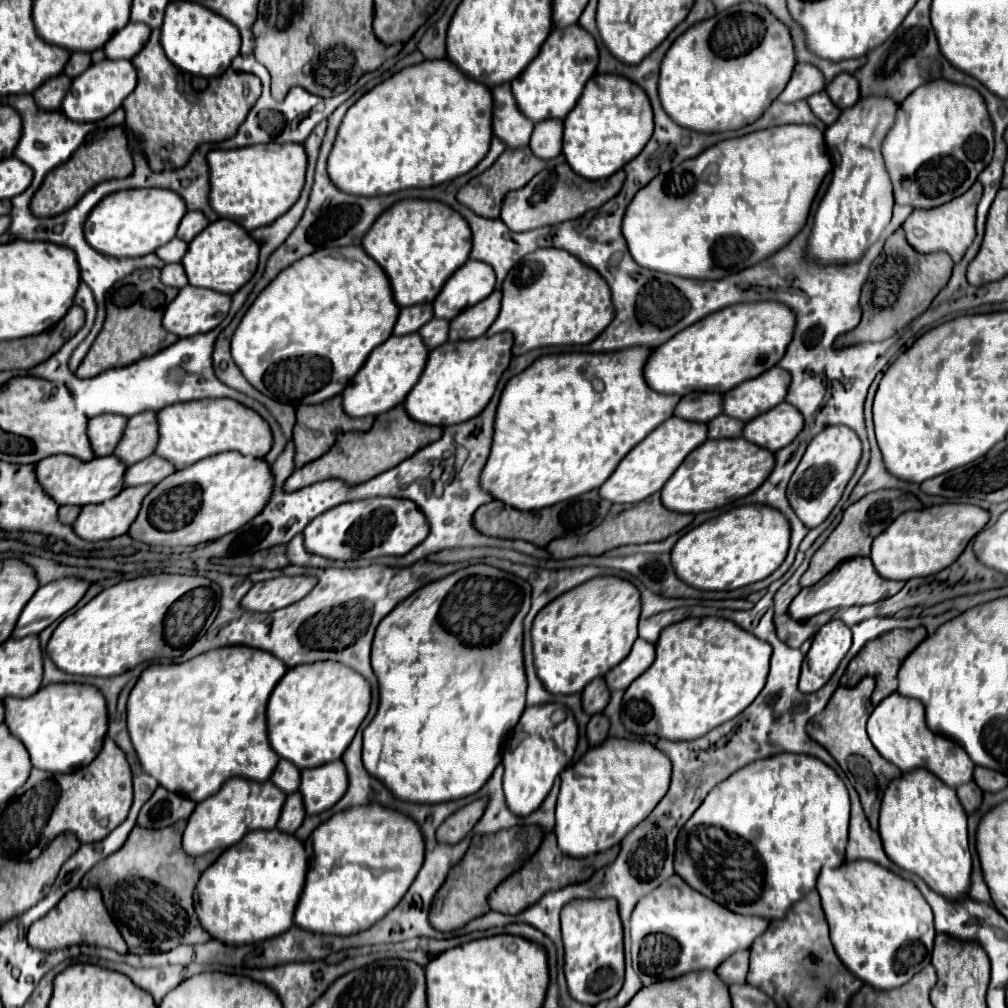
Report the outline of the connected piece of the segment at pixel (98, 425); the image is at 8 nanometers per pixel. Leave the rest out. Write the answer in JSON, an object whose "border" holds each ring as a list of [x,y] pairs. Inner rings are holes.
{"border":[[[96,415],[88,421],[88,437],[96,457],[112,455],[122,433],[126,429],[128,417],[124,415]]]}

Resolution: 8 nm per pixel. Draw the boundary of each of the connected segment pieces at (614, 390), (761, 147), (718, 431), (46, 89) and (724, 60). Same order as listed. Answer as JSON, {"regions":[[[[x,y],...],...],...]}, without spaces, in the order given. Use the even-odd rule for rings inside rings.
{"regions":[[[[628,347],[624,351],[612,351],[612,353],[560,353],[560,355],[544,355],[536,359],[530,367],[526,367],[522,373],[514,375],[500,397],[498,413],[496,413],[496,423],[494,423],[494,443],[492,443],[492,453],[490,459],[482,471],[480,485],[494,495],[494,499],[504,499],[508,505],[518,507],[520,511],[534,511],[534,509],[544,509],[550,505],[556,505],[566,499],[574,499],[576,495],[582,495],[590,489],[598,489],[618,467],[618,463],[624,459],[624,455],[638,445],[648,433],[652,433],[660,423],[670,419],[674,415],[674,407],[680,401],[680,395],[664,395],[648,387],[644,381],[644,365],[650,357],[650,347]]],[[[780,125],[720,141],[696,159],[656,175],[634,195],[622,223],[630,255],[642,267],[690,279],[722,279],[752,267],[802,231],[816,191],[830,169],[824,133],[814,125]]],[[[718,415],[716,419],[712,419],[712,423],[708,423],[708,437],[710,439],[740,437],[744,425],[746,423],[742,423],[740,419],[734,419],[734,417],[728,417],[728,415]]],[[[58,75],[58,77],[52,77],[48,79],[44,85],[40,85],[36,91],[34,91],[34,99],[38,103],[38,107],[46,109],[46,111],[56,111],[60,109],[60,103],[70,87],[72,79],[68,79],[68,75]]],[[[738,3],[696,23],[668,49],[660,67],[660,101],[682,127],[718,133],[754,123],[784,91],[796,65],[790,29],[764,5]]]]}

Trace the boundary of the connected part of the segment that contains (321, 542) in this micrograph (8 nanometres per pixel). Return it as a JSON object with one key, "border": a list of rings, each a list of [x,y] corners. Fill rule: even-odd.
{"border":[[[374,497],[340,503],[320,517],[312,519],[304,529],[304,545],[310,553],[328,559],[358,559],[358,557],[380,557],[380,555],[404,555],[412,551],[428,535],[430,527],[426,515],[410,499],[396,497]]]}

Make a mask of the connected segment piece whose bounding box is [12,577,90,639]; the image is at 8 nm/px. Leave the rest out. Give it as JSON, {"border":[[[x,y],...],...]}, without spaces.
{"border":[[[62,577],[42,585],[22,609],[12,637],[22,639],[26,635],[38,635],[60,615],[68,613],[84,597],[88,587],[90,583],[78,577]]]}

